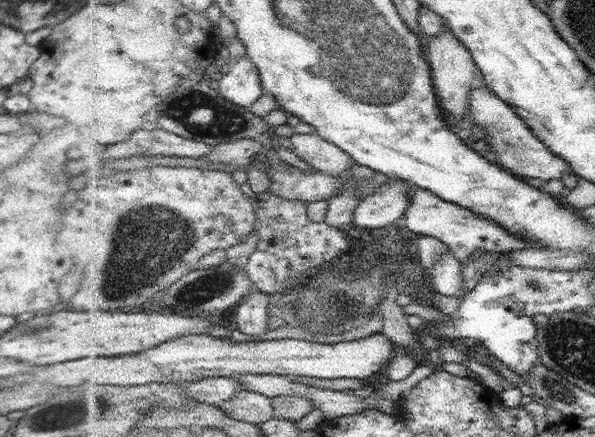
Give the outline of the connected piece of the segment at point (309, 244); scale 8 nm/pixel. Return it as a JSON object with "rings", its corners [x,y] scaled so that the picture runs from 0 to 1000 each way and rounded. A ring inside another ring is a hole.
{"rings":[[[455,437],[429,444],[424,451],[434,478],[434,503],[439,506],[439,561],[425,579],[413,618],[418,622],[429,657],[445,670],[482,668],[494,664],[513,643],[513,625],[526,611],[553,606],[556,593],[575,586],[587,570],[587,551],[576,524],[566,524],[548,508],[523,506],[519,467],[513,460],[476,455]]]}

